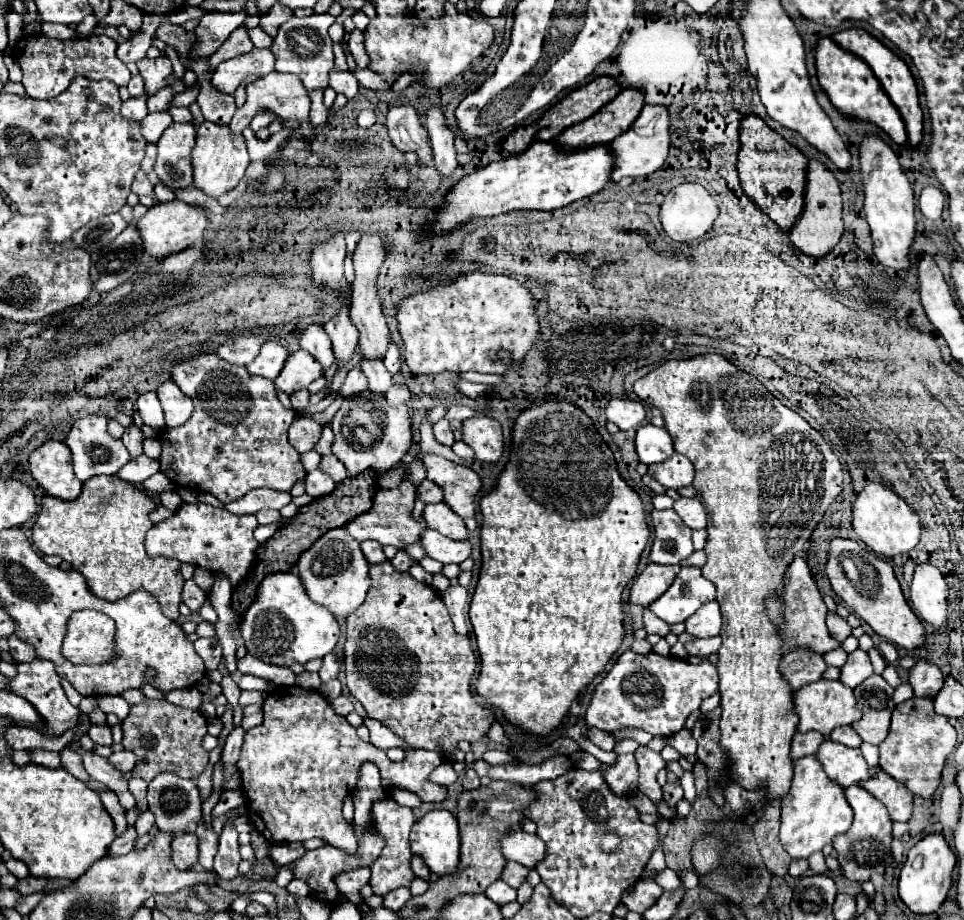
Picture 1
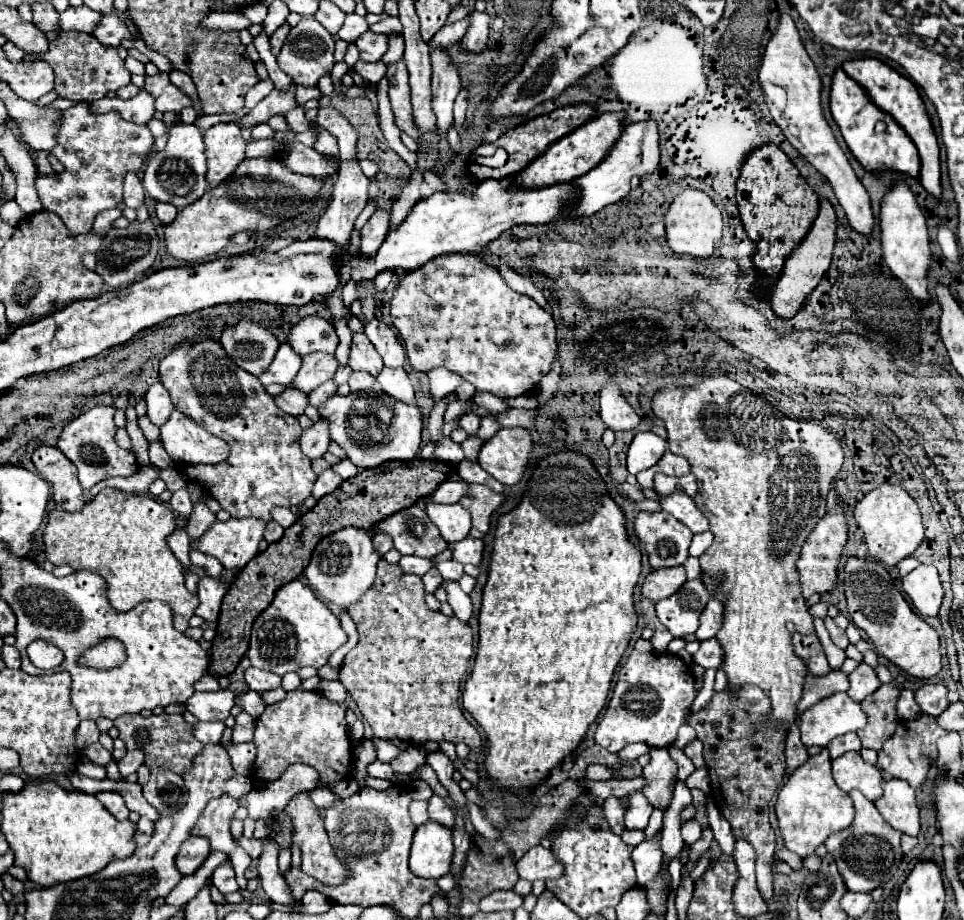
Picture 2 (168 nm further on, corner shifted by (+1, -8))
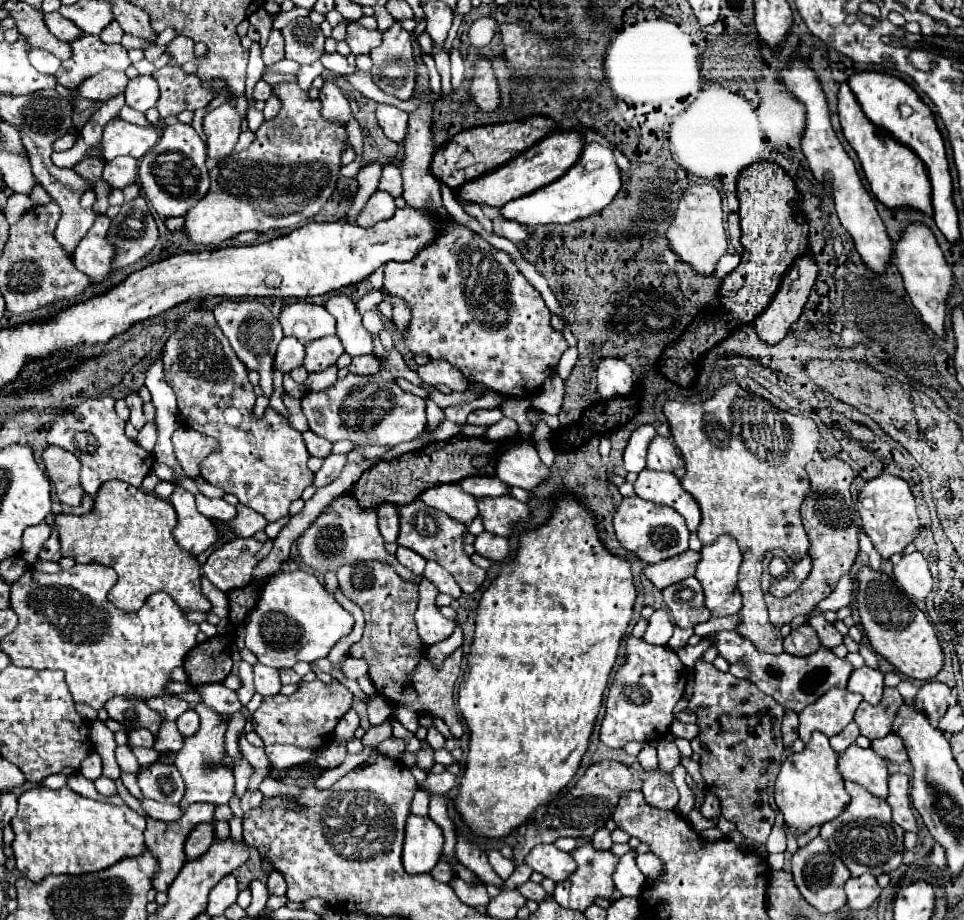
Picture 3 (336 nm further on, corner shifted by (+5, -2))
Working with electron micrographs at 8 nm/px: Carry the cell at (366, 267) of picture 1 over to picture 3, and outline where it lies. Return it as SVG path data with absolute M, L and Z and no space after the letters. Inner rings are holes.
M377 190L369 202L365 204L365 208L361 210L361 214L357 216L357 224L363 226L363 228L371 228L375 226L377 222L383 222L383 220L389 220L395 212L395 204L393 204L393 196L387 194L387 192L381 192Z

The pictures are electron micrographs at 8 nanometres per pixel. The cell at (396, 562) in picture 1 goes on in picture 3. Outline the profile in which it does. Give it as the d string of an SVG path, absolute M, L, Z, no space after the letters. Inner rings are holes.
M399 546L399 550L397 550L397 560L399 560L399 564L403 564L405 568L409 568L413 574L423 574L423 568L425 568L425 564L427 564L427 560L423 558L423 556L417 556L415 552L409 552L409 548L401 548Z

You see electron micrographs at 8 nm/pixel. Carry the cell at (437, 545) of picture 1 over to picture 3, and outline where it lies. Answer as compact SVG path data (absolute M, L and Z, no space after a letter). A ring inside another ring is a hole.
M481 532L475 542L475 552L489 558L489 560L503 560L507 556L507 538L491 534L491 532Z

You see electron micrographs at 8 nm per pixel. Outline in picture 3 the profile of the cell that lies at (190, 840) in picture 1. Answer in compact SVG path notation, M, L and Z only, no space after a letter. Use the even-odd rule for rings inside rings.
M213 824L195 826L185 842L187 860L197 860L199 856L203 856L209 850L211 844L213 844Z

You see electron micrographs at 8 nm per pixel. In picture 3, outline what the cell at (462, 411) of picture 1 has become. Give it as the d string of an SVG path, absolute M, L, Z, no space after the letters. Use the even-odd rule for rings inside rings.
M477 408L469 414L467 418L467 424L477 424L477 426L489 426L497 420L501 420L503 414L499 408L491 408L491 410L485 410L485 408Z

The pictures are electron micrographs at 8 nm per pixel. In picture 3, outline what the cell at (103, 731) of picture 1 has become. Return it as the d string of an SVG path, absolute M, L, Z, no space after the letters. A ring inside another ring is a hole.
M91 750L87 754L87 758L81 762L81 770L79 770L85 778L95 780L101 776L101 756L97 754L97 750Z

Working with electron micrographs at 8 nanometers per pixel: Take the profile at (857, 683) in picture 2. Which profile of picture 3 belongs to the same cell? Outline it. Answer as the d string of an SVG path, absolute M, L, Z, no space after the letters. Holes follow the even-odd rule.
M869 666L853 670L847 684L849 692L857 692L867 700L869 704L877 704L883 694L883 674L879 670L873 670Z

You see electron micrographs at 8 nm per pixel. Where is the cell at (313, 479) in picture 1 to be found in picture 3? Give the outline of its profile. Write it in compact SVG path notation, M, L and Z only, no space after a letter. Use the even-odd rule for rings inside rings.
M331 454L329 458L325 458L321 470L315 472L313 486L315 488L323 488L323 486L331 484L341 474L343 466L345 466L345 454Z

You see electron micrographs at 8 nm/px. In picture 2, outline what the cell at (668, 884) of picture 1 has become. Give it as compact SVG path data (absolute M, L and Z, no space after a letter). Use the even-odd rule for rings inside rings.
M651 838L649 842L641 842L633 848L631 860L637 870L637 884L645 886L649 880L653 880L661 868L661 848L659 838Z

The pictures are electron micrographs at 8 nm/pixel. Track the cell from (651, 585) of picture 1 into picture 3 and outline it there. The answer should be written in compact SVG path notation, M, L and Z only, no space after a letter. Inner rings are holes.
M687 550L681 556L673 556L669 560L661 560L661 564L649 564L643 574L659 588L667 588L675 582L681 582L695 574L695 564L699 560L699 552Z

